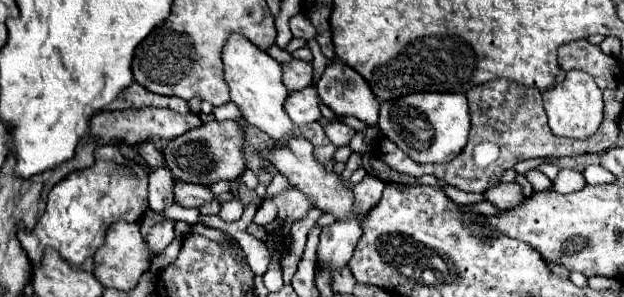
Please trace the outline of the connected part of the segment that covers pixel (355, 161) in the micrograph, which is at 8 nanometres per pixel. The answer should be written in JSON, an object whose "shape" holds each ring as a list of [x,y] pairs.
{"shape":[[[352,152],[347,163],[345,170],[341,173],[341,179],[345,184],[349,184],[349,180],[351,175],[355,170],[357,170],[362,165],[361,156],[356,153]]]}

